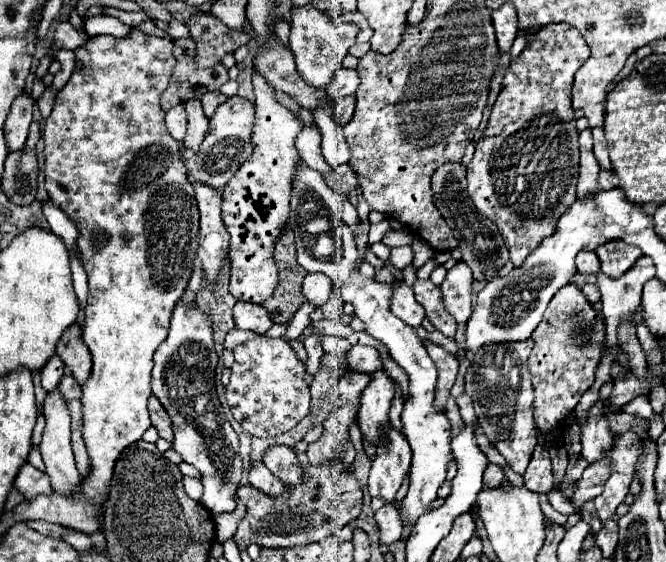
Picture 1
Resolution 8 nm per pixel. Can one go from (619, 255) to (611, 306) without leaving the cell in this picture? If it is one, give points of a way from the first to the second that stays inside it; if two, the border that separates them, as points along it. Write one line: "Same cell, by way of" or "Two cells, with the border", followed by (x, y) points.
Two cells, with the border (601, 272), (605, 273), (609, 278), (619, 279), (620, 277), (623, 277), (624, 273), (627, 273), (628, 269), (631, 269), (643, 256)

